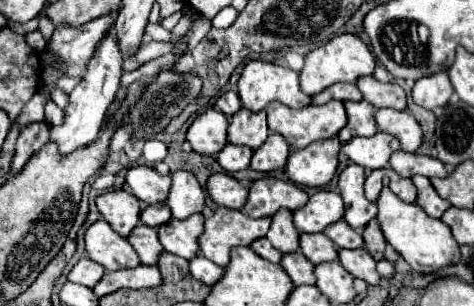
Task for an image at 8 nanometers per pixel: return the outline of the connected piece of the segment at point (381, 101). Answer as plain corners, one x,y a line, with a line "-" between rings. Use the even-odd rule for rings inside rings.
364,76
358,80
358,88
364,100
376,108
406,110
406,92
398,84
382,84
374,76

